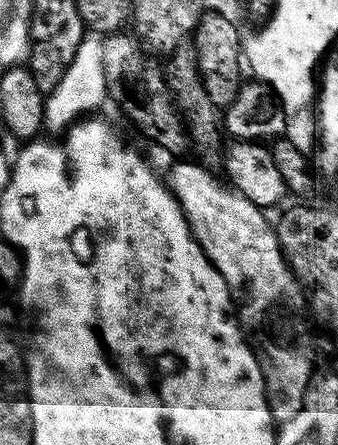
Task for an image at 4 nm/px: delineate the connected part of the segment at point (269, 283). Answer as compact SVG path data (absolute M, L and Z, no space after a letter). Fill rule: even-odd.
M176 161L172 167L172 179L170 178L170 190L175 195L176 200L180 203L180 208L184 210L184 215L188 219L188 226L192 229L192 236L196 238L200 248L206 253L206 257L212 264L216 266L222 273L222 277L233 288L244 290L244 295L248 298L248 315L252 318L252 327L260 334L260 347L258 349L261 355L259 356L260 367L264 371L264 388L266 389L266 397L268 398L268 408L272 414L272 422L276 425L281 425L291 418L296 416L298 411L304 406L304 395L307 392L308 386L314 379L314 372L312 373L312 366L316 363L316 343L312 340L312 331L314 332L313 324L310 322L309 316L306 314L306 296L304 288L300 286L300 282L296 280L296 275L293 273L291 267L288 266L287 259L284 258L284 250L280 247L280 242L276 239L276 232L273 224L268 223L268 219L263 210L254 206L245 195L240 191L233 189L227 182L219 183L217 176L207 170L199 162L195 163L180 163L184 161Z

